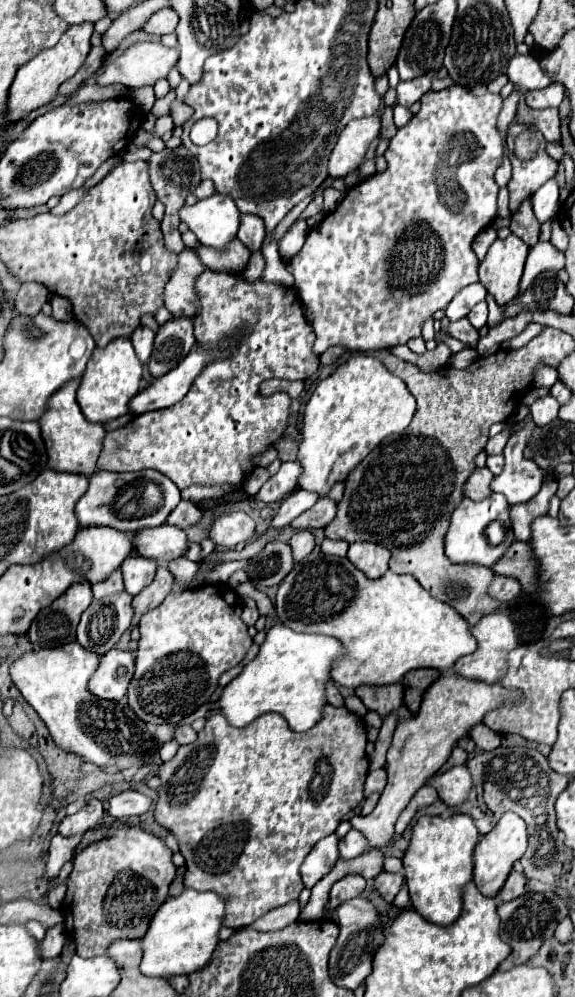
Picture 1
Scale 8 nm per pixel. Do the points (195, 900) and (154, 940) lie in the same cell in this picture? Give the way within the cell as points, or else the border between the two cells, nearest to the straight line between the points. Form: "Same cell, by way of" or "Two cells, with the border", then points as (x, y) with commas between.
Same cell, by way of (187, 916)

